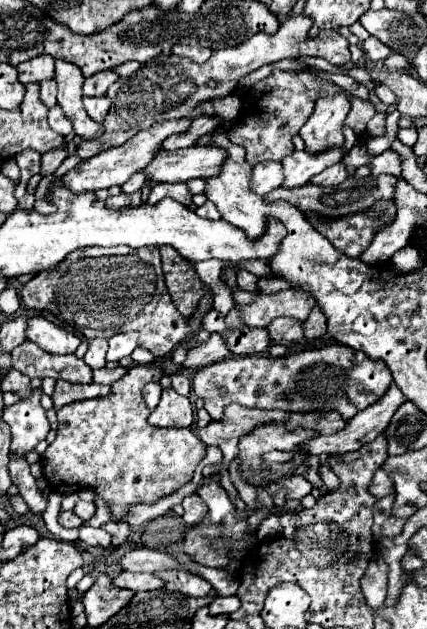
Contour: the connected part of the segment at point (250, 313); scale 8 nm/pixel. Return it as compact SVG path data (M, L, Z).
M289 288L271 296L261 294L253 304L241 304L241 316L243 324L265 328L279 316L289 316L297 318L299 322L305 322L313 306L315 302L313 298L309 298L309 294L301 294L299 290Z

